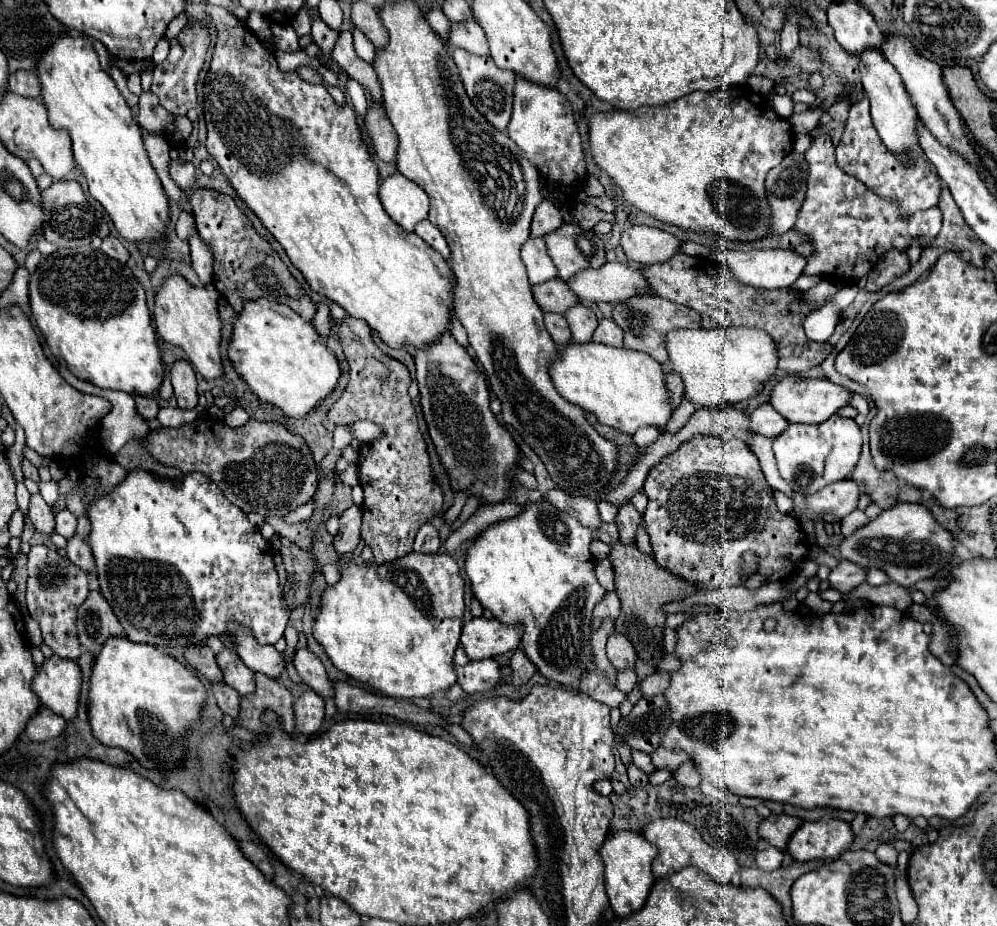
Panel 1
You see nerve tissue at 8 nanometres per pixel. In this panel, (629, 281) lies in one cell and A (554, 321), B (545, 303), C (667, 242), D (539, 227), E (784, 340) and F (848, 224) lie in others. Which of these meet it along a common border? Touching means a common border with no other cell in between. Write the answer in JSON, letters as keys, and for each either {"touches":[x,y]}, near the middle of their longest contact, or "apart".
{"A":"apart","B":{"touches":[573,291]},"C":{"touches":[632,263]},"D":"apart","E":{"touches":[647,280]},"F":"apart"}

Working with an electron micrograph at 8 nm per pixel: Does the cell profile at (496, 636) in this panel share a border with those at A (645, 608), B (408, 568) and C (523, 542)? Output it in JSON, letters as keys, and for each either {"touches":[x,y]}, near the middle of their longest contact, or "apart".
{"A":"apart","B":{"touches":[460,635]},"C":{"touches":[512,625]}}

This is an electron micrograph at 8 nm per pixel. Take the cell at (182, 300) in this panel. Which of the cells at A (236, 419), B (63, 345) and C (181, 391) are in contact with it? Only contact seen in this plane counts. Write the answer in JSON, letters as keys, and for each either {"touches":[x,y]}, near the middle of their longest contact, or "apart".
{"A":"apart","B":{"touches":[155,328]},"C":{"touches":[192,364]}}

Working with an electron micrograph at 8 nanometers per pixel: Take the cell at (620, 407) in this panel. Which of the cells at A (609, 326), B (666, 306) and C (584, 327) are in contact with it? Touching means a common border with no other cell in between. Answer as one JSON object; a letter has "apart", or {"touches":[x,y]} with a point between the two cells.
{"A":{"touches":[606,344]},"B":{"touches":[646,354]},"C":{"touches":[582,342]}}

